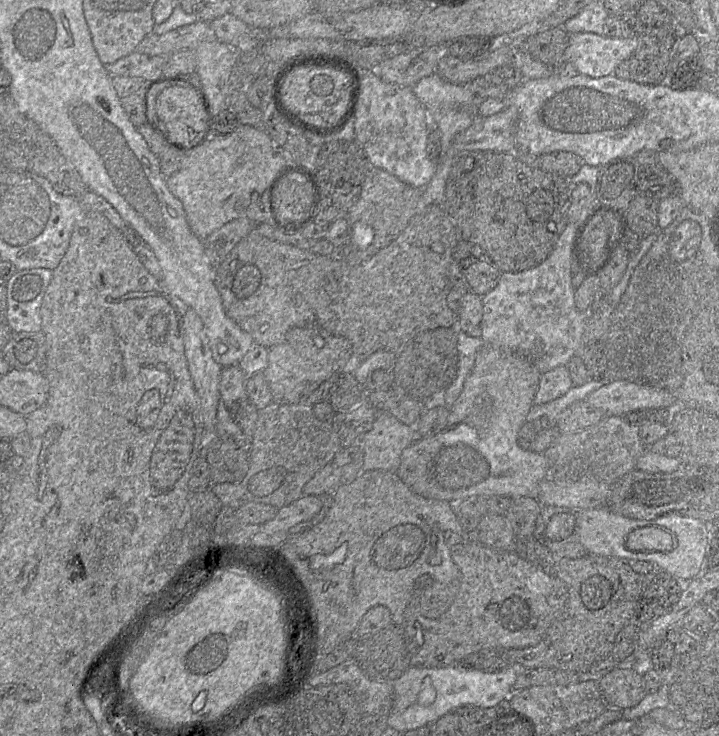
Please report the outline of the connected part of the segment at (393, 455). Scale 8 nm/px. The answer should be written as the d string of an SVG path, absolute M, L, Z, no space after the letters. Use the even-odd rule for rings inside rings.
M377 410L371 430L359 435L363 471L396 472L404 449L421 438L414 427L400 422L384 410Z

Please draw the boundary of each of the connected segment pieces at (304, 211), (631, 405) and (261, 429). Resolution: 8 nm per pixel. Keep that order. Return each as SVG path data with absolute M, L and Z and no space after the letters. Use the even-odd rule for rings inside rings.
M290 173L274 188L272 205L277 219L295 223L307 217L312 203L312 185L299 173Z
M611 381L588 395L586 401L607 416L625 416L636 410L667 409L676 402L674 392L630 381Z
M271 402L258 413L255 433L251 442L250 466L240 482L225 482L211 490L219 498L223 507L238 509L248 502L271 505L277 509L298 500L303 495L304 486L321 470L331 463L341 449L338 434L329 421L318 419L310 403L283 404Z

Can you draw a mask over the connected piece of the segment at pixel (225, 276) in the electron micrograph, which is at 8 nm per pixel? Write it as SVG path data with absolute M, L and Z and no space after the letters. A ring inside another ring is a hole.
M440 204L430 205L421 212L416 213L406 228L394 241L363 263L346 263L345 260L340 257L314 254L298 247L250 232L235 245L225 260L215 268L214 282L222 298L226 314L243 330L251 335L254 344L270 348L283 342L286 334L292 328L305 327L307 325L319 325L331 334L344 337L351 342L353 353L342 371L354 373L362 362L377 351L387 350L396 353L397 355L407 342L424 331L440 327L450 328L457 326L457 314L448 307L447 296L452 288L449 279L449 266L454 259L453 251L459 240L458 232L453 221L449 218Z

